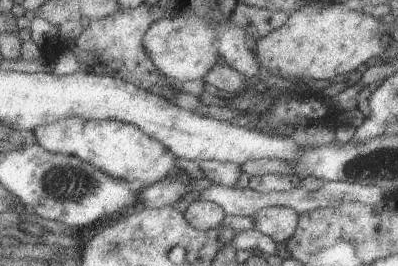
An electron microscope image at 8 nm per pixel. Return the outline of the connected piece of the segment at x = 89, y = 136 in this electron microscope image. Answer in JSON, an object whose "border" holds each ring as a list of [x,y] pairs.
{"border":[[[68,117],[48,125],[38,125],[34,133],[44,149],[56,154],[78,156],[84,162],[96,165],[98,169],[104,169],[104,173],[122,181],[141,182],[144,186],[150,186],[168,179],[176,171],[182,172],[176,165],[178,157],[167,145],[144,133],[140,126],[124,121]]]}

